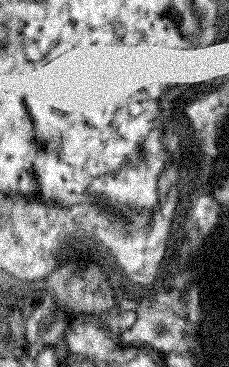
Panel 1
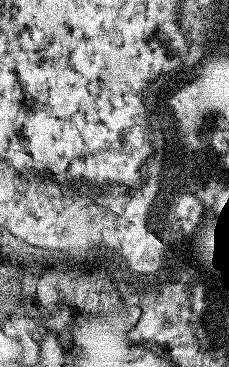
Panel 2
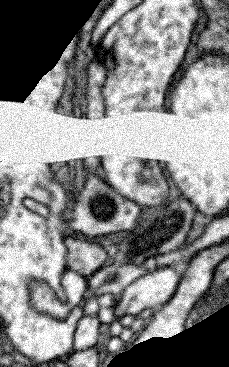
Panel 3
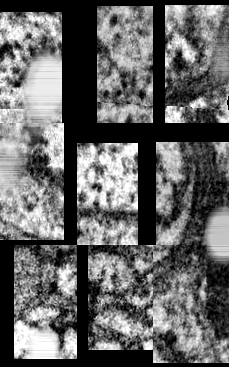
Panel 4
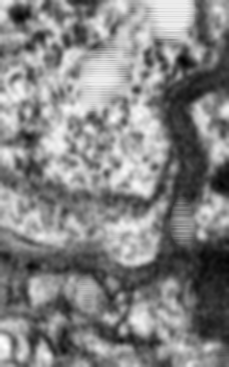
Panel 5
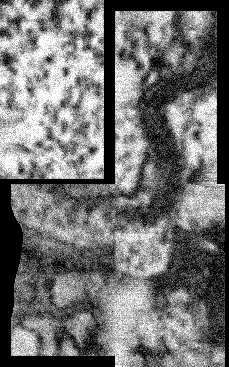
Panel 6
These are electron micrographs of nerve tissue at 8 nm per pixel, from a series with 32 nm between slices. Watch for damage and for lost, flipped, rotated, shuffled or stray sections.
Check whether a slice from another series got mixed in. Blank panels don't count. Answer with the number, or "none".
3

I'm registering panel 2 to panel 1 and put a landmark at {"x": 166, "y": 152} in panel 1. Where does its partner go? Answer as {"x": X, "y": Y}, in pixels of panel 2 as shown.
{"x": 148, "y": 146}

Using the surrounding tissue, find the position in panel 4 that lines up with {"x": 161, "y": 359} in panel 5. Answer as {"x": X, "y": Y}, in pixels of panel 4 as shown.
{"x": 177, "y": 355}

